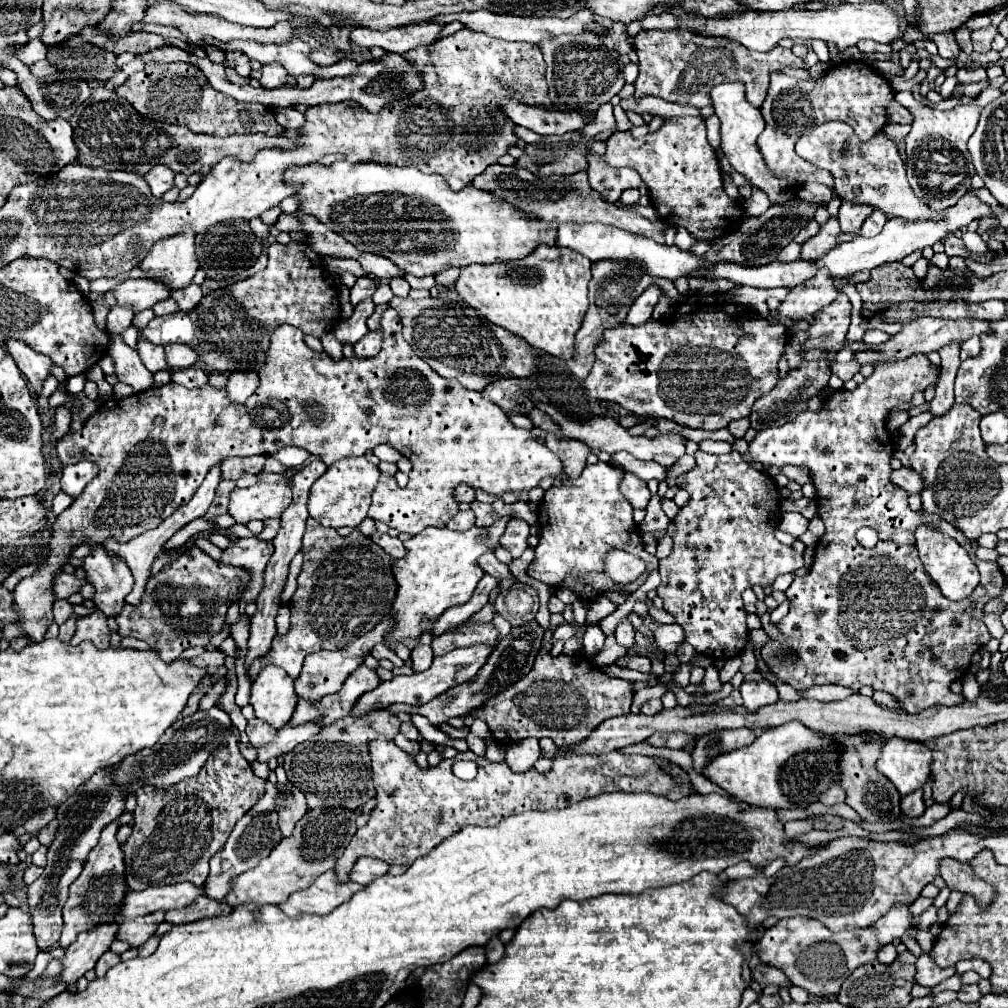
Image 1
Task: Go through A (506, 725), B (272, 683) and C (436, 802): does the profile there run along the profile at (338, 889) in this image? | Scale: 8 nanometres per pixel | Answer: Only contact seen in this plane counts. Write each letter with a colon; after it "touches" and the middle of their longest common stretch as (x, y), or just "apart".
A: apart
B: apart
C: touches (337, 879)

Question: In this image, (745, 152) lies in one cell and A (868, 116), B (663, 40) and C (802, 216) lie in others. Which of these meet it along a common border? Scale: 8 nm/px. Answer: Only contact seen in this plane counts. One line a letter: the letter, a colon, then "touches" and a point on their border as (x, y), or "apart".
A: touches (762, 154)
B: touches (744, 92)
C: touches (783, 202)

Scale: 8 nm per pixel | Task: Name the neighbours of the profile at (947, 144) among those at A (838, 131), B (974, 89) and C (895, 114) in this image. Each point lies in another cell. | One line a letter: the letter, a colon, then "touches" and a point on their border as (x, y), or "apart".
A: touches (914, 192)
B: touches (980, 93)
C: touches (907, 108)

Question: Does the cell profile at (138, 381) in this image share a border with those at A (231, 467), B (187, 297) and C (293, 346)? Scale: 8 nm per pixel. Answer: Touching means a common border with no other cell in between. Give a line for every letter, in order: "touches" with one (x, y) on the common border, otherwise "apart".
A: apart
B: apart
C: touches (144, 390)

